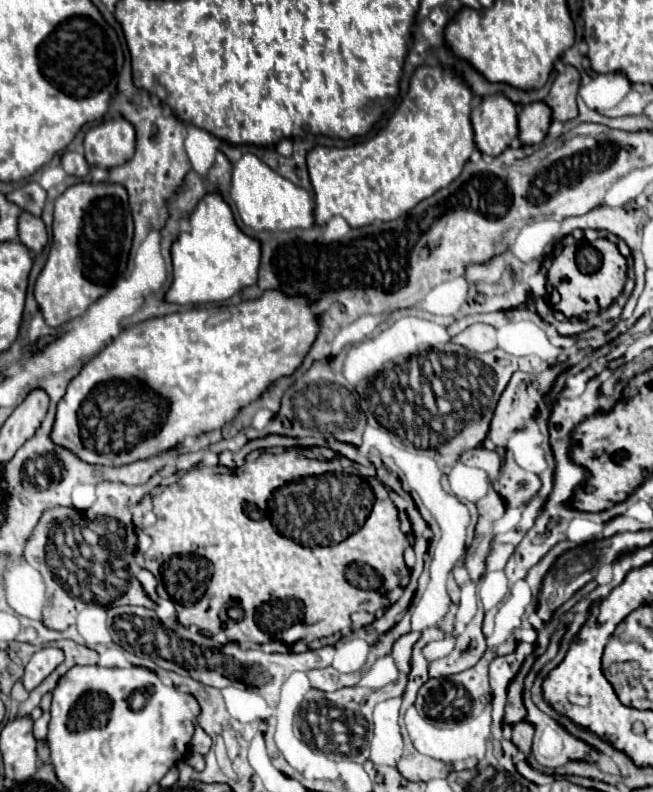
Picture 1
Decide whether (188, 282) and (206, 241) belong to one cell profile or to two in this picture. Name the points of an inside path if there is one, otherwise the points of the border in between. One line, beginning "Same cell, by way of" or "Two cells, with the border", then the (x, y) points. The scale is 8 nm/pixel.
Same cell, by way of (190, 280)

